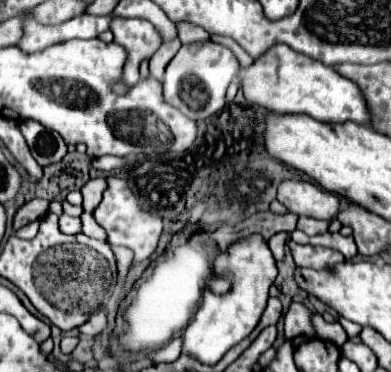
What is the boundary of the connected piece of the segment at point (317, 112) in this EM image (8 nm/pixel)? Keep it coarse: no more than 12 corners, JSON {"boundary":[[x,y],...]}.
{"boundary":[[273,46],[241,68],[245,98],[275,114],[373,124],[355,82]]}

